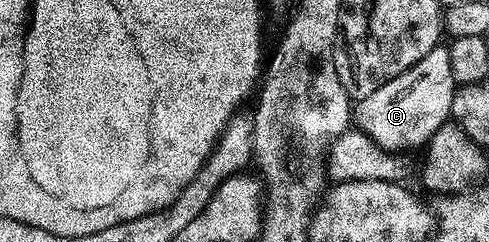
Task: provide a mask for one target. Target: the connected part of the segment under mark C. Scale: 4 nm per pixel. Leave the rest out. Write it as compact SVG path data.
M438 47L407 71L397 73L395 79L383 83L367 99L356 102L351 117L356 128L367 134L379 147L394 155L404 149L417 149L429 144L431 135L450 120L455 82L451 75L451 59L448 48Z

